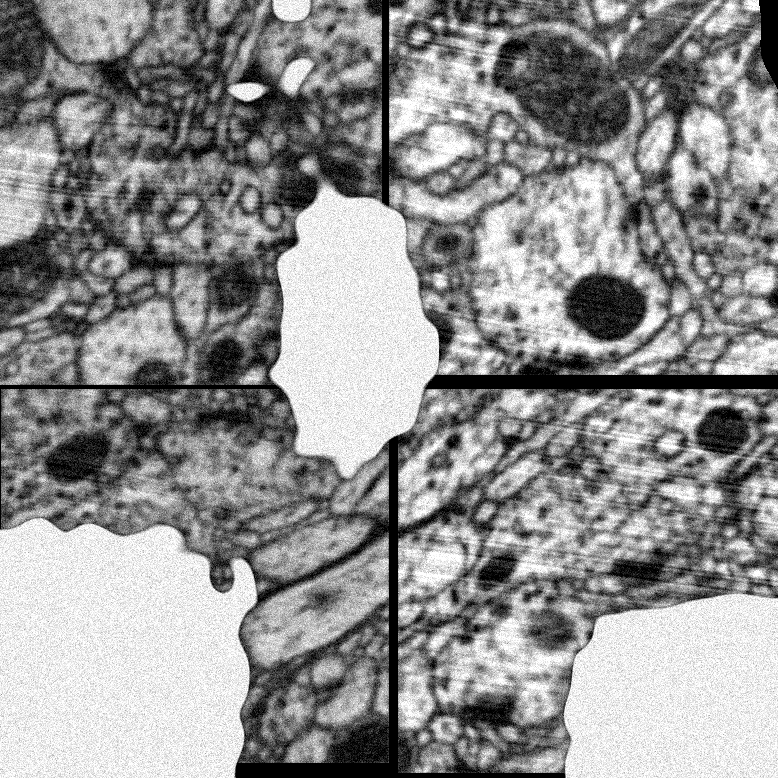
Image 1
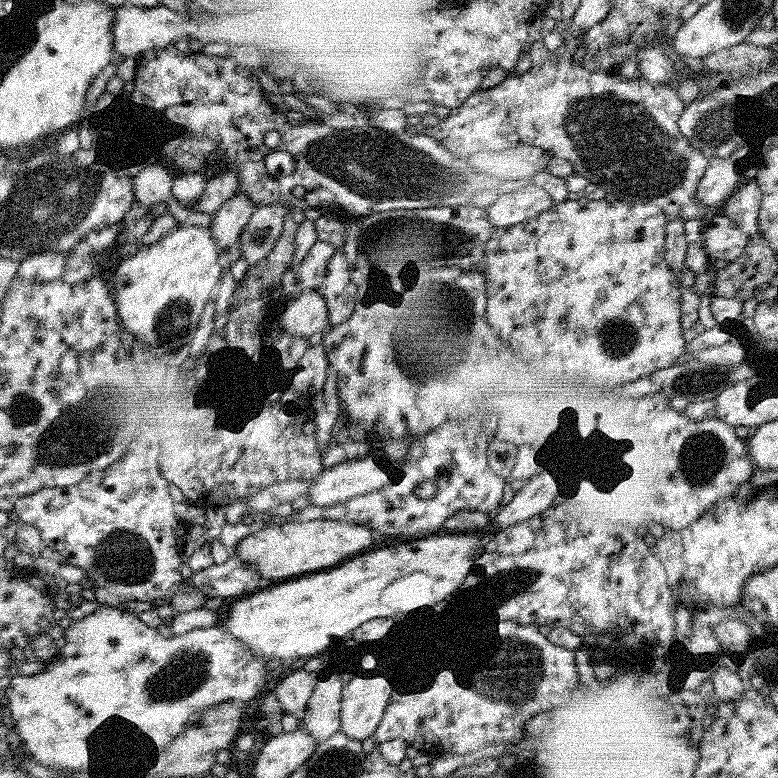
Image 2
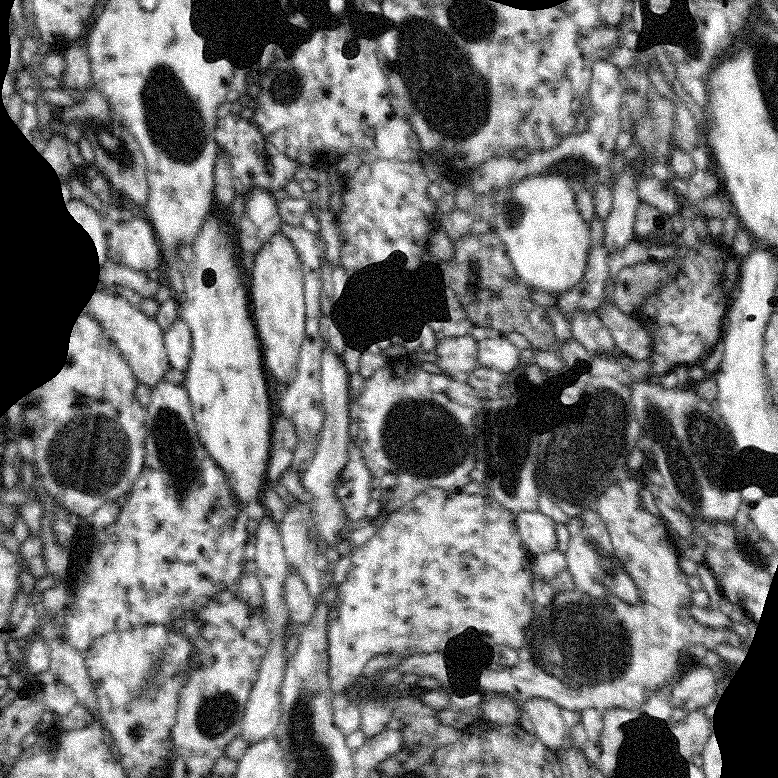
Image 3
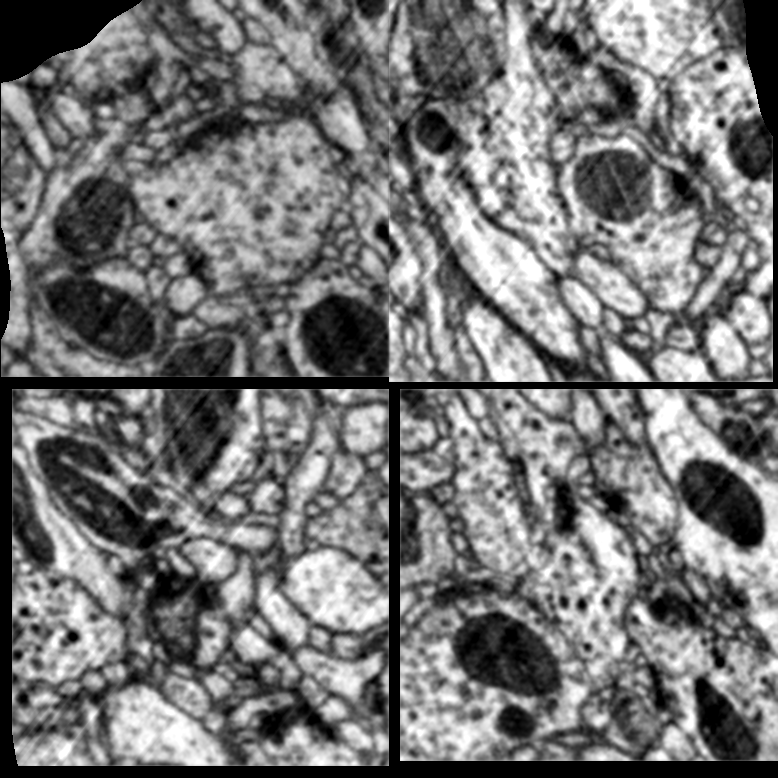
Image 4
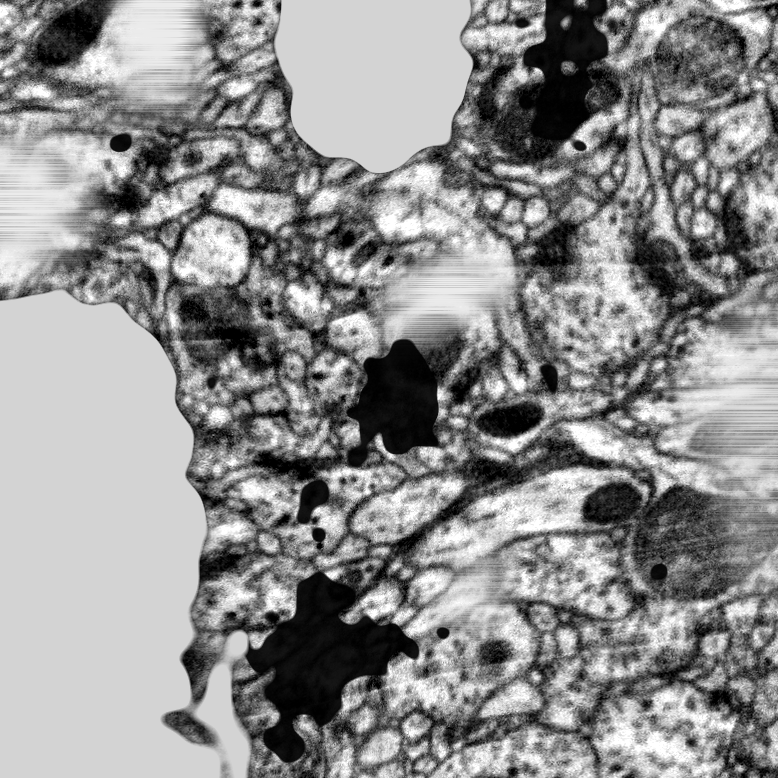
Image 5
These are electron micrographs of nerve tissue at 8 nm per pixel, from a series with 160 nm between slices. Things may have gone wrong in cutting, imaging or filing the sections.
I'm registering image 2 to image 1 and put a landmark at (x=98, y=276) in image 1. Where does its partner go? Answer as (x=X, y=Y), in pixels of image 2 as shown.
(x=122, y=204)

